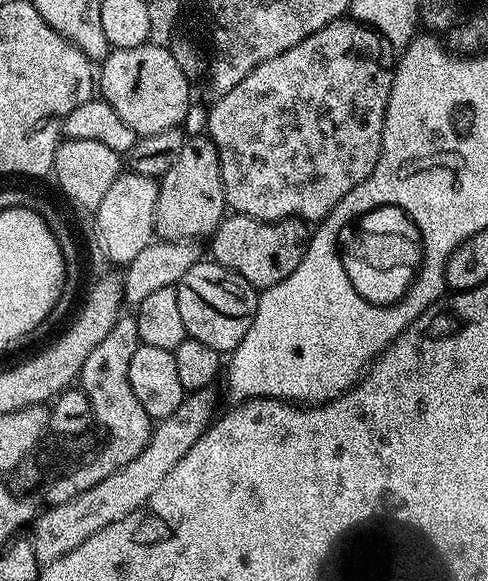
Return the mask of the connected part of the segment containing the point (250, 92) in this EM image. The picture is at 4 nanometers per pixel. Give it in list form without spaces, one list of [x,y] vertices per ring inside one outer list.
[[[355,19],[331,20],[298,46],[259,64],[209,110],[206,132],[216,143],[224,203],[233,213],[269,222],[289,218],[319,222],[374,170],[380,157],[392,72],[368,56],[372,48],[364,41],[363,31]]]

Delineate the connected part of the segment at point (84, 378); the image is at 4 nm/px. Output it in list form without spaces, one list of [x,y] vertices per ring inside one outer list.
[[[124,314],[116,321],[110,334],[106,334],[106,338],[102,338],[102,342],[98,342],[98,346],[90,350],[90,358],[86,358],[82,366],[78,384],[88,396],[95,423],[104,427],[108,437],[105,438],[104,445],[96,456],[96,464],[80,464],[72,469],[69,467],[67,471],[53,479],[57,480],[52,485],[51,483],[47,485],[49,505],[70,502],[70,498],[82,494],[82,490],[98,486],[98,482],[114,474],[116,468],[120,468],[126,462],[134,462],[134,458],[142,454],[142,450],[152,439],[154,421],[146,414],[146,410],[142,410],[142,402],[134,398],[134,390],[130,386],[130,358],[134,358],[134,350],[140,344],[135,319]]]

